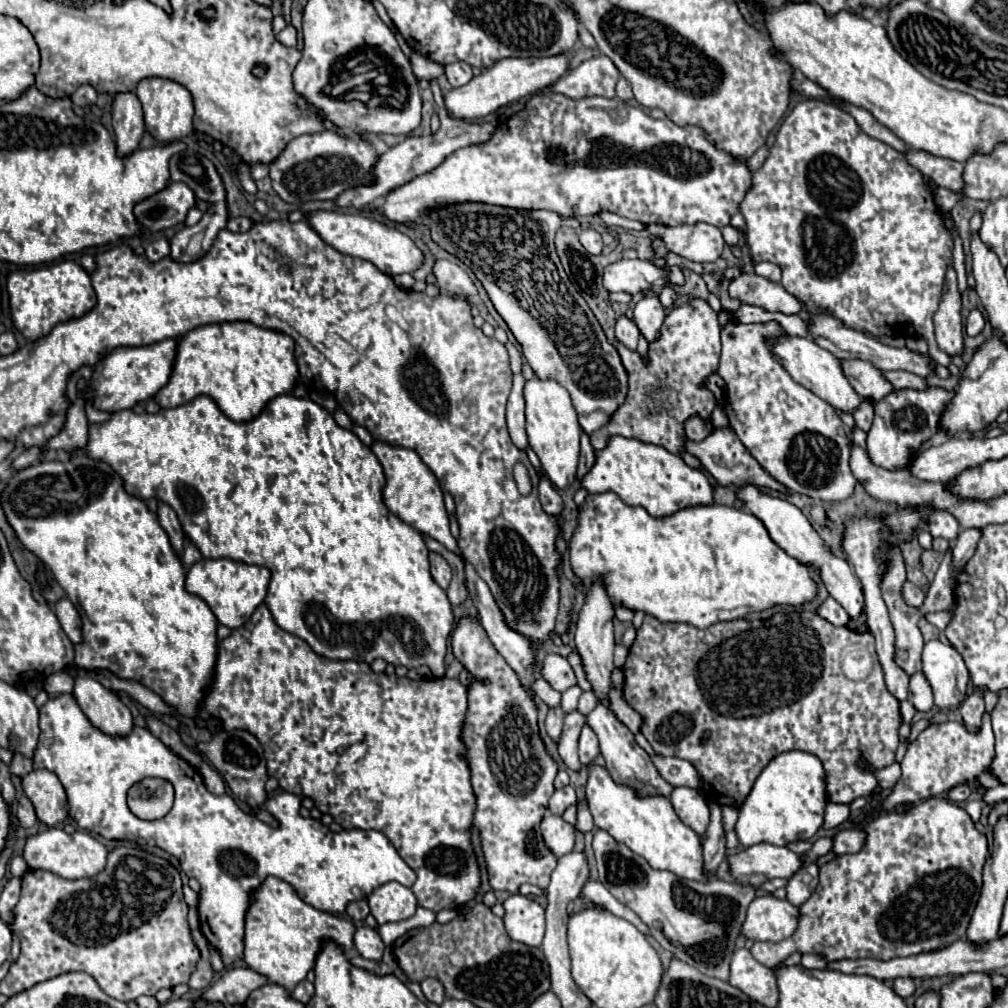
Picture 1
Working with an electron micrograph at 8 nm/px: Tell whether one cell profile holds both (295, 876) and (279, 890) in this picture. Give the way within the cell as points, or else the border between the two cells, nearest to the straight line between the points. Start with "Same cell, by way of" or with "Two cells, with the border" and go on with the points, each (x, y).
Two cells, with the border (253, 896), (253, 891), (259, 887), (263, 879), (273, 876), (289, 883), (295, 890), (295, 893), (307, 903)

